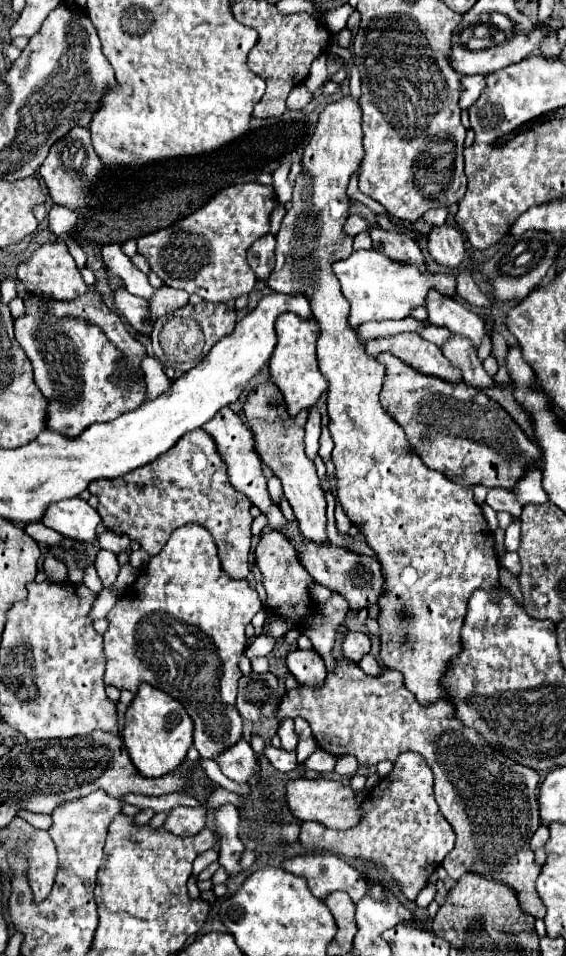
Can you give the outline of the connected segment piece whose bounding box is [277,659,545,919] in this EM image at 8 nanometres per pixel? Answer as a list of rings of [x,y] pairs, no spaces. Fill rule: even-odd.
[[[341,659],[337,661],[337,667],[333,671],[327,671],[325,683],[321,687],[313,689],[297,685],[297,689],[287,691],[277,709],[277,721],[281,723],[283,719],[293,717],[303,717],[309,723],[313,737],[323,751],[335,757],[353,755],[357,757],[359,765],[377,765],[385,759],[395,761],[395,757],[403,751],[421,753],[435,773],[435,799],[441,807],[441,813],[447,817],[457,835],[455,847],[443,861],[449,877],[457,881],[465,873],[483,875],[491,881],[511,887],[519,899],[519,907],[523,913],[535,919],[545,917],[545,905],[541,905],[541,899],[535,891],[535,881],[541,873],[541,865],[537,865],[535,853],[529,845],[533,833],[539,827],[537,797],[541,775],[537,771],[511,761],[501,751],[491,747],[475,729],[465,727],[457,719],[457,711],[449,703],[437,701],[437,705],[417,705],[417,699],[409,693],[409,689],[405,689],[403,677],[393,669],[385,669],[381,677],[365,677],[357,663]]]

